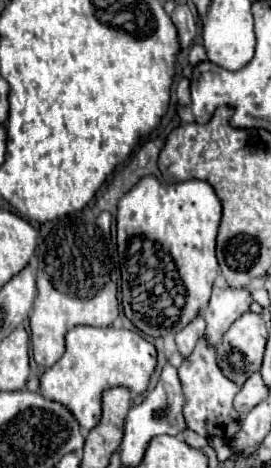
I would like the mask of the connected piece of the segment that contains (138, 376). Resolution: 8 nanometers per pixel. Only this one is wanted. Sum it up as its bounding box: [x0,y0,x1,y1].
[39,325,155,431]

